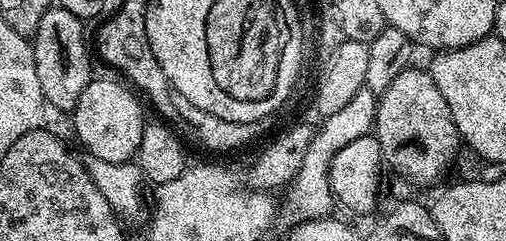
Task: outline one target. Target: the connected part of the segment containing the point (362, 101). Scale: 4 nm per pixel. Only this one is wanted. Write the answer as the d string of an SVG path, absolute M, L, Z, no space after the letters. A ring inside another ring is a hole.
M364 88L356 92L356 96L352 96L352 101L345 108L340 108L340 112L321 119L322 128L320 126L315 131L308 152L304 152L304 164L300 164L300 168L288 183L288 189L285 191L287 192L286 206L294 210L295 219L325 218L333 211L330 209L335 209L334 193L330 187L330 165L336 152L340 152L344 144L352 144L352 140L360 140L360 136L373 131L378 111L378 99L379 95Z

